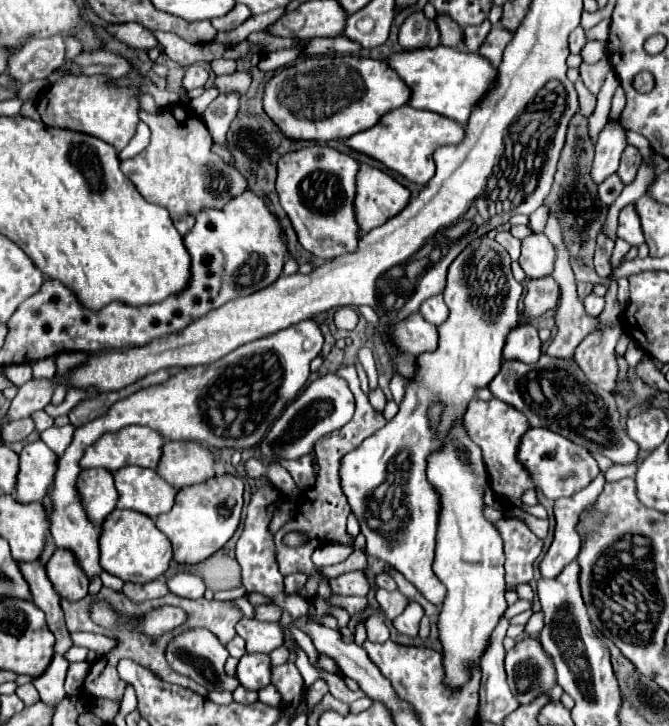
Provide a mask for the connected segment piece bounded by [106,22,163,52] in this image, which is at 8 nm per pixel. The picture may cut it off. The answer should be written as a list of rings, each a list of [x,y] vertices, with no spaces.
[[[132,22],[132,24],[108,24],[108,26],[106,26],[106,32],[108,32],[112,38],[124,42],[124,44],[130,46],[130,48],[146,50],[158,47],[160,51],[163,52],[162,46],[154,39],[155,37],[152,33],[148,29],[142,28],[140,24],[134,24],[134,22]]]

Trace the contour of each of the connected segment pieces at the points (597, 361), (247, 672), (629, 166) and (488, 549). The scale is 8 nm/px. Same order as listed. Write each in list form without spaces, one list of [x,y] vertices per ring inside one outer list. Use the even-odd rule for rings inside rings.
[[[620,324],[608,326],[602,332],[594,332],[582,340],[574,354],[574,360],[586,374],[586,378],[592,380],[592,384],[598,384],[602,390],[608,390],[610,394],[616,394],[618,368],[614,346],[620,334],[622,334]]]
[[[244,654],[238,662],[236,676],[248,690],[262,690],[270,684],[270,656],[268,654]]]
[[[626,146],[624,154],[622,154],[622,162],[618,168],[618,176],[624,180],[624,184],[630,184],[638,172],[642,164],[642,154],[638,152],[636,146]]]
[[[456,424],[438,454],[428,458],[428,480],[440,492],[440,526],[434,558],[434,574],[446,586],[446,600],[438,616],[438,640],[444,658],[444,684],[450,690],[462,690],[472,674],[472,664],[488,648],[496,622],[508,608],[504,600],[504,552],[498,530],[482,516],[482,496],[488,488],[488,472],[480,448],[466,438],[462,424]],[[502,582],[502,604],[500,604]]]

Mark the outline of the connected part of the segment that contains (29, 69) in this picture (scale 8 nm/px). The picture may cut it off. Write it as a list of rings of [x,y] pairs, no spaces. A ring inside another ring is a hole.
[[[54,34],[48,38],[32,38],[20,48],[18,54],[10,56],[8,74],[14,76],[20,84],[38,78],[48,78],[52,70],[56,70],[56,66],[64,62],[64,54],[64,36]]]

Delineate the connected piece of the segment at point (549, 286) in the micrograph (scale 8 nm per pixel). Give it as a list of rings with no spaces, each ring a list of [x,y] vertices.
[[[538,278],[528,280],[528,288],[524,294],[524,316],[526,318],[538,318],[548,310],[556,308],[560,294],[560,286],[554,282],[554,278]]]

